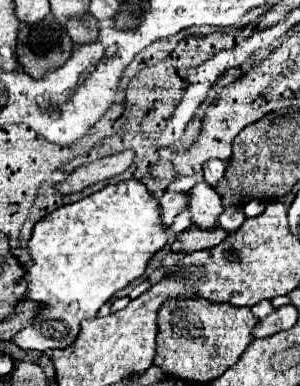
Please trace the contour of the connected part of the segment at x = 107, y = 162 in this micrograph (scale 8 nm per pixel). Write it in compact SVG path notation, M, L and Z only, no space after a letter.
M123 150L119 154L113 154L113 156L105 156L101 160L95 160L95 162L89 162L89 164L83 164L79 168L75 168L73 172L67 174L67 178L59 184L55 184L55 192L59 194L73 194L73 192L79 192L95 182L101 182L101 180L109 180L121 172L125 172L133 162L133 150Z

